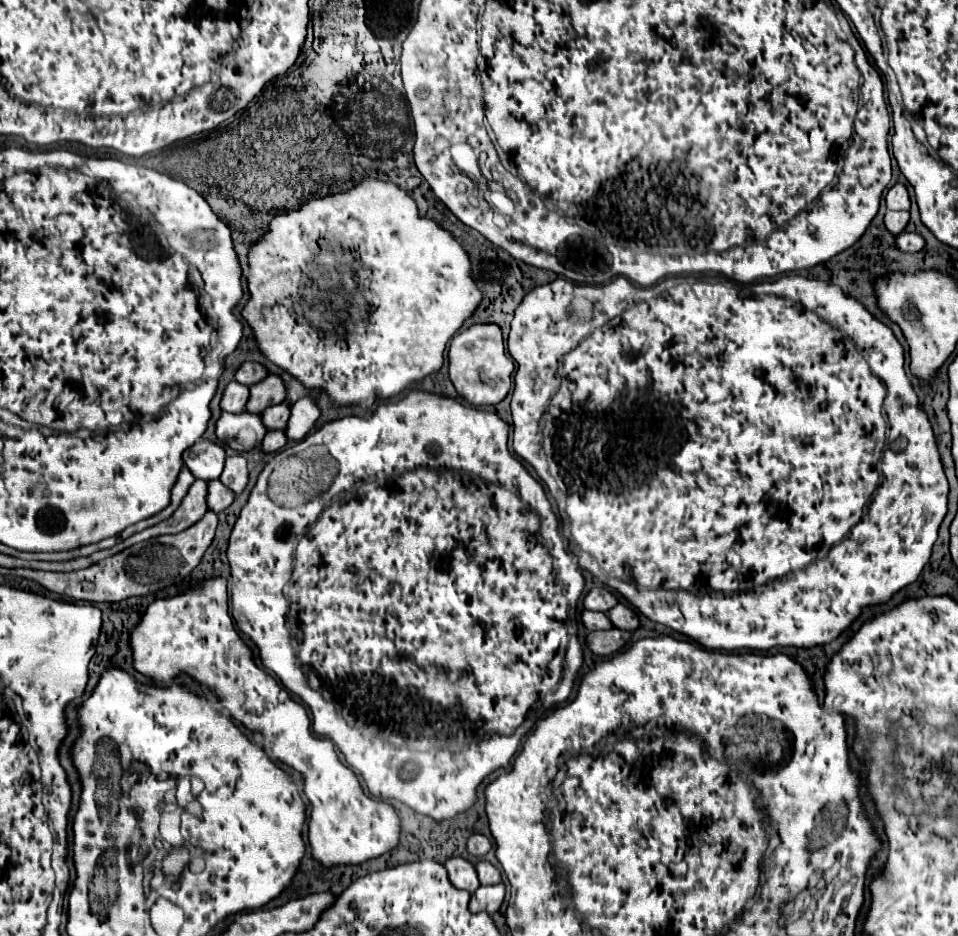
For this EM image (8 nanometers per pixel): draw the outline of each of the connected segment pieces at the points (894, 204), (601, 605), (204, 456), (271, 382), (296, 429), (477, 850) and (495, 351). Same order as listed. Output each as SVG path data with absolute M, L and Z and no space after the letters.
M896 183L886 195L886 205L888 205L888 209L894 209L894 211L900 211L900 209L908 211L910 209L910 195L908 195L906 185Z
M594 587L586 597L584 597L584 607L590 611L608 611L614 605L618 605L618 597L608 589L608 587Z
M200 439L200 441L196 441L196 445L192 445L190 449L184 451L182 459L194 477L212 481L212 479L218 479L224 469L226 451L224 451L224 447L220 447L218 443L214 443L210 439Z
M268 375L264 381L250 387L250 399L246 411L262 413L266 407L282 403L286 399L286 385L280 375Z
M306 395L302 399L298 399L292 407L290 407L290 419L286 425L286 435L292 441L302 441L306 437L306 433L314 427L314 423L320 417L320 407L316 403L314 397Z
M474 833L470 839L468 839L468 853L474 855L474 857L484 857L488 851L492 849L492 843L486 835L482 833Z
M476 323L450 341L450 381L470 405L496 405L512 387L514 361L506 355L502 329L496 323Z

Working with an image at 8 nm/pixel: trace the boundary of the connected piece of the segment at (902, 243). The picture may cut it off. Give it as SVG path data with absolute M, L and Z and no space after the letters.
M902 231L902 233L896 237L896 245L898 245L898 249L902 249L902 251L914 253L914 251L920 251L920 249L924 247L924 239L922 239L920 233Z

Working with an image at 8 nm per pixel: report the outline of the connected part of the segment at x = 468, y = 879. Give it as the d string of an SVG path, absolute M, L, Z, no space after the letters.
M452 857L446 863L448 869L448 879L458 887L458 889L466 889L466 891L476 891L480 887L480 881L476 877L476 869L474 863L464 859L464 857Z

